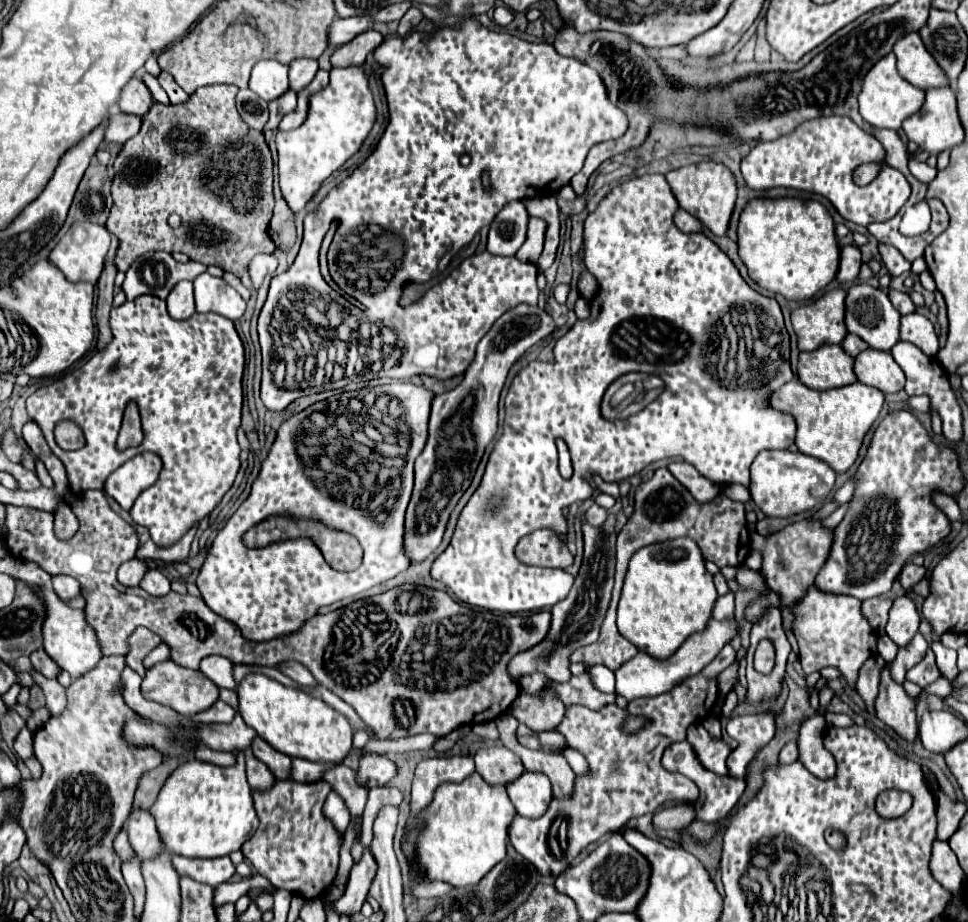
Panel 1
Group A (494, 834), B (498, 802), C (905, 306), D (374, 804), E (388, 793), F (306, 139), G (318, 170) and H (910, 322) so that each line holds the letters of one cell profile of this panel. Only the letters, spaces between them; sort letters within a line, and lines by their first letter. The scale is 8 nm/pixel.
A B
C
D E
F G
H

